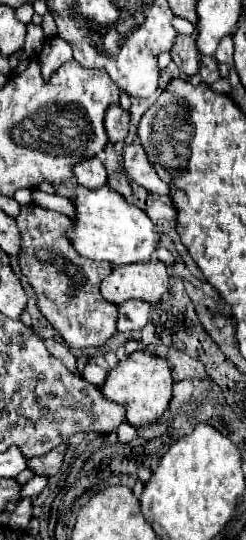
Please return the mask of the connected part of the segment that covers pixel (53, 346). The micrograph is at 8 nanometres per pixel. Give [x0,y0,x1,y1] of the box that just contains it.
[45,338,77,372]

